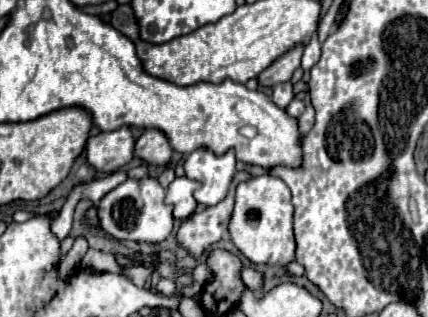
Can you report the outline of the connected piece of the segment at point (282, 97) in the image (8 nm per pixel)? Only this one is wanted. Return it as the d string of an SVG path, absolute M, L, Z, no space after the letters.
M284 82L284 84L276 84L274 86L274 92L272 92L272 102L278 106L278 108L286 108L290 104L290 100L294 98L292 94L292 84L290 82Z

